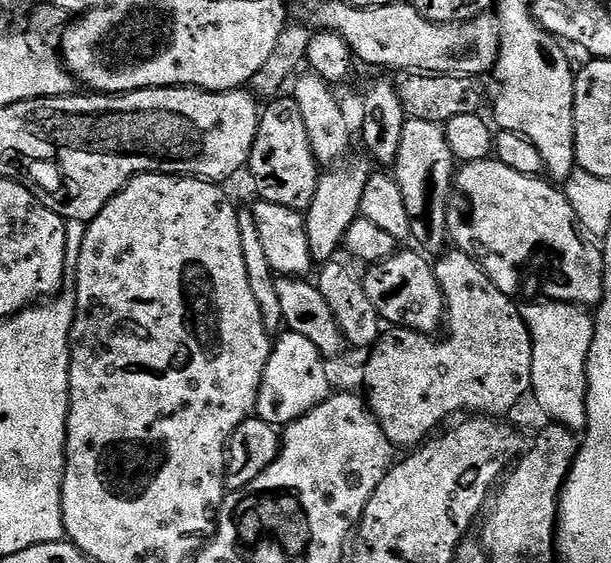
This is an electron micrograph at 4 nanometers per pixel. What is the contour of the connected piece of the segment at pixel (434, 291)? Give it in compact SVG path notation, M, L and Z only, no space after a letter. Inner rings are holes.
M398 250L390 258L371 265L362 276L364 293L370 298L370 306L380 315L381 321L392 326L409 328L425 334L435 333L445 323L444 292L436 281L435 267L421 254Z

